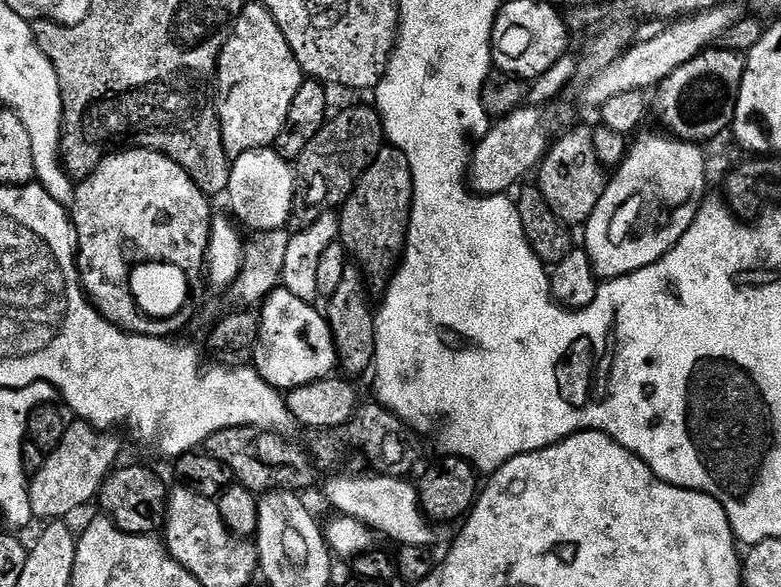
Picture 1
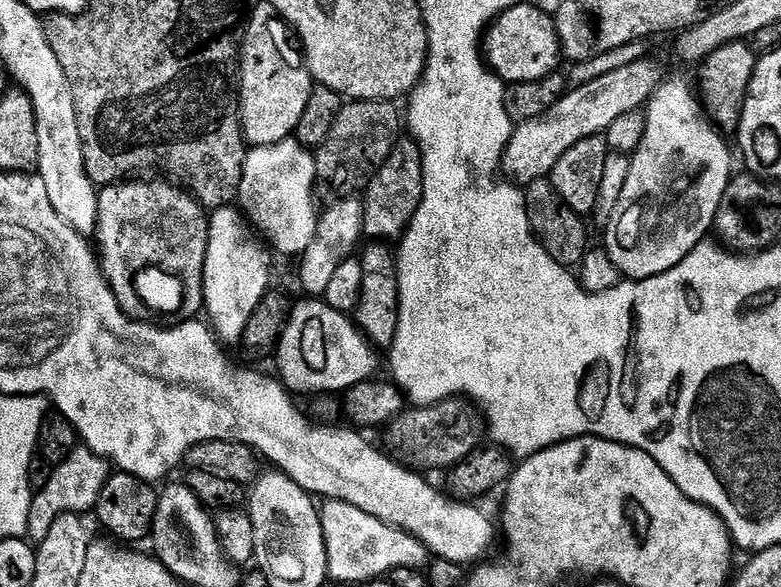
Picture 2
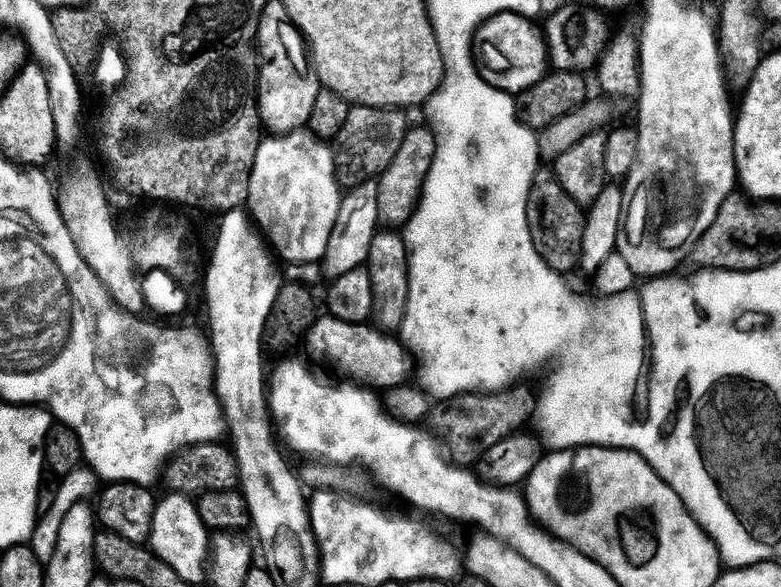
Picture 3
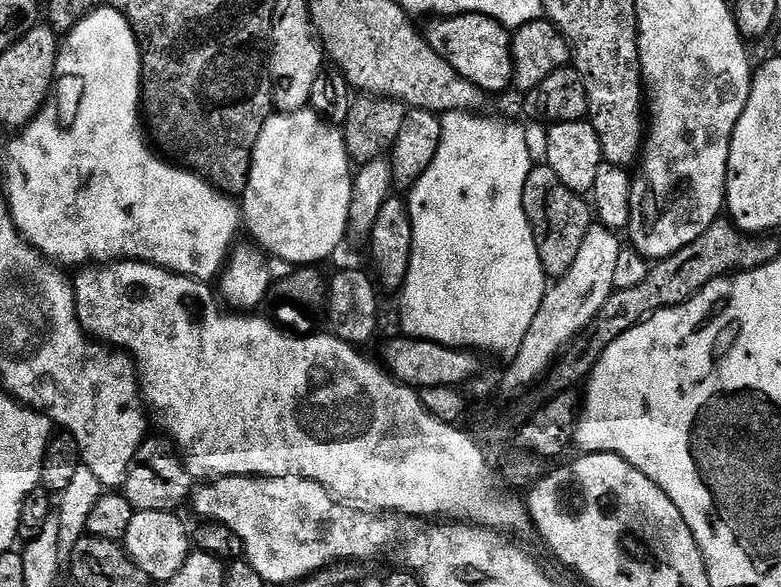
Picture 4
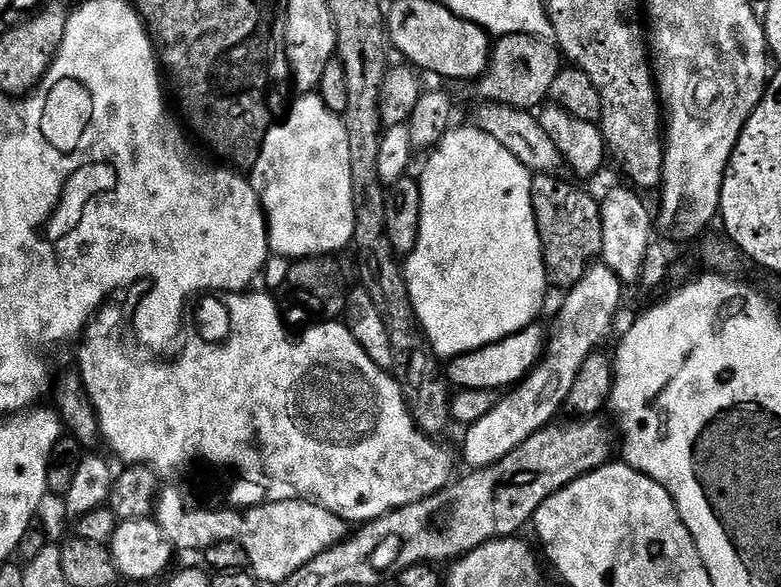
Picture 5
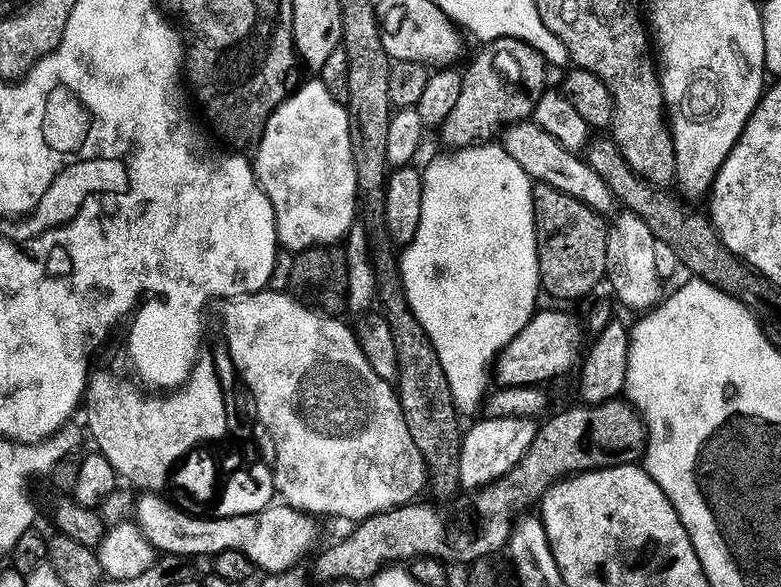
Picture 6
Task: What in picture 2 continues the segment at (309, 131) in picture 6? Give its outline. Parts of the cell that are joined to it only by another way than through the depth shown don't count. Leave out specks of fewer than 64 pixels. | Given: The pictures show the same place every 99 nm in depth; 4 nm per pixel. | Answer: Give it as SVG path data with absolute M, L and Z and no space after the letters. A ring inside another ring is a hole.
M289 138L270 146L253 147L244 159L238 204L251 227L269 245L272 243L284 256L296 258L309 251L316 240L321 213L312 197L315 184L316 157L299 140Z

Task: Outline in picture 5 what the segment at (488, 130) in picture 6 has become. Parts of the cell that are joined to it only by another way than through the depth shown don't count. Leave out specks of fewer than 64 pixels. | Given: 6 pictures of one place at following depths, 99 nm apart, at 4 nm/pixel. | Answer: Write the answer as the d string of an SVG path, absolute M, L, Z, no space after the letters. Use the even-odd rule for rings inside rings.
M528 30L512 32L493 43L488 70L480 77L478 87L485 101L536 110L549 99L548 91L561 67L561 53L551 39L534 36Z

